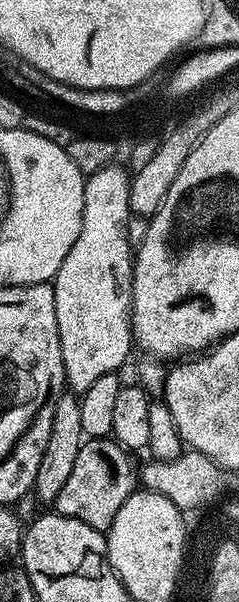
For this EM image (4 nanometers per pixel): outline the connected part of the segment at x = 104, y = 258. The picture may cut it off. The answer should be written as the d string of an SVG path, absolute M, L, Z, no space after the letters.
M109 166L91 173L84 181L84 205L82 206L82 226L78 238L74 238L74 246L70 246L70 254L66 254L66 258L62 258L62 266L54 279L51 281L54 290L54 314L58 318L58 338L62 346L62 362L64 363L64 379L67 387L71 391L79 394L90 390L92 383L97 378L102 378L102 374L110 374L111 372L119 373L120 367L128 360L128 355L134 349L134 341L132 338L132 265L134 263L134 242L128 237L128 221L133 219L134 213L130 206L130 176L123 167Z

